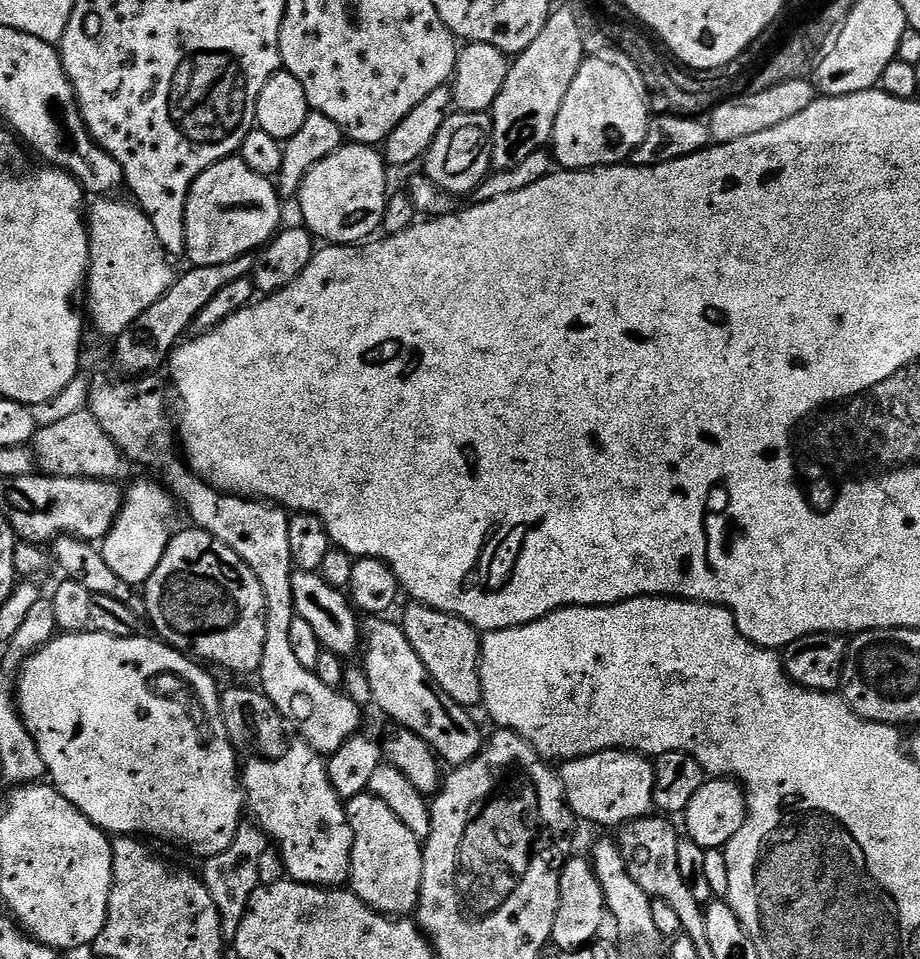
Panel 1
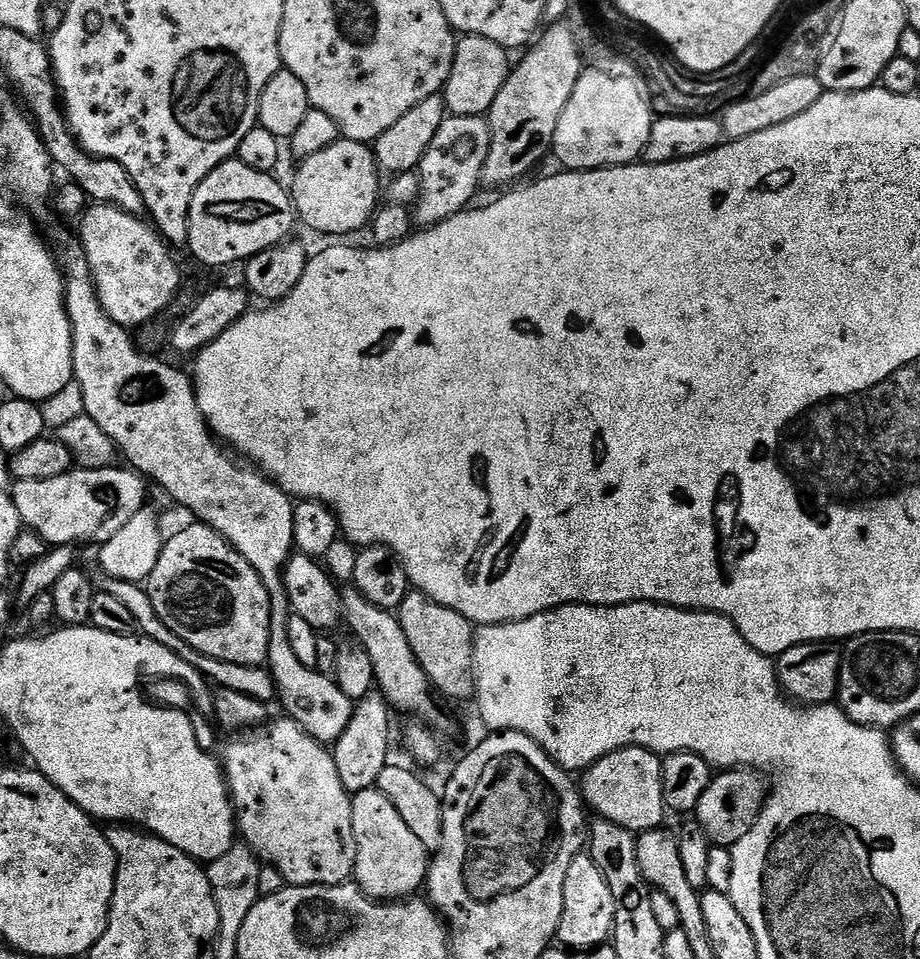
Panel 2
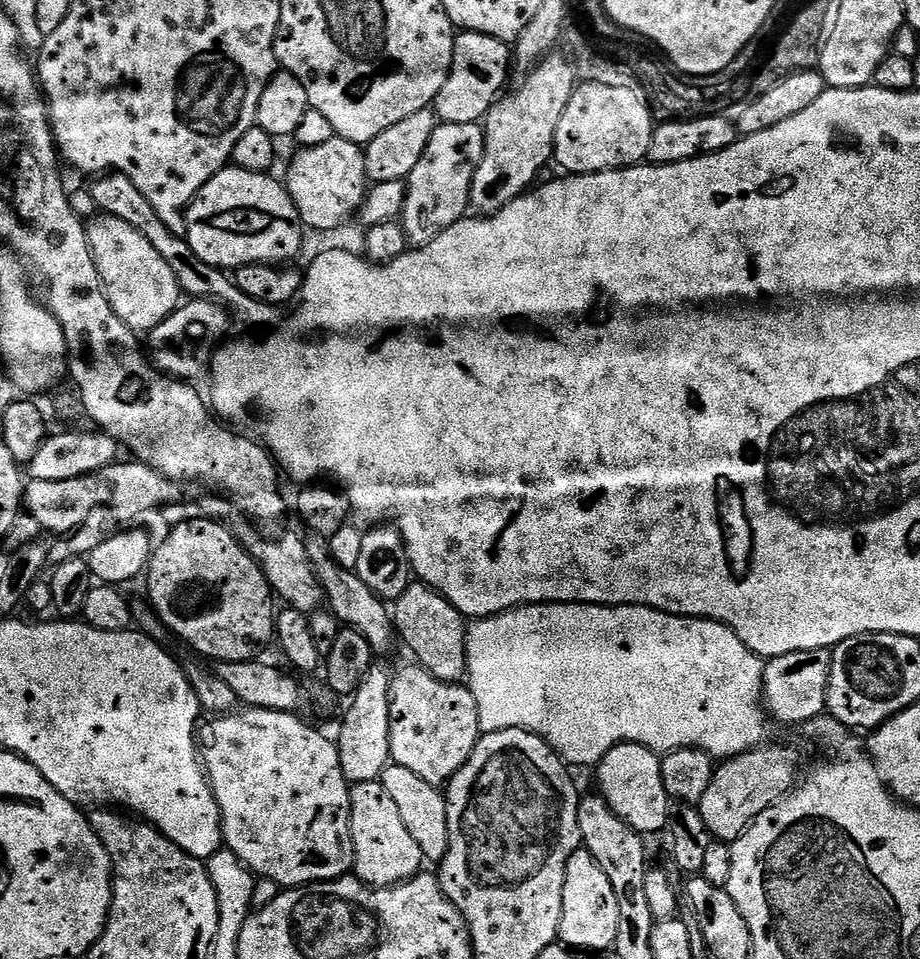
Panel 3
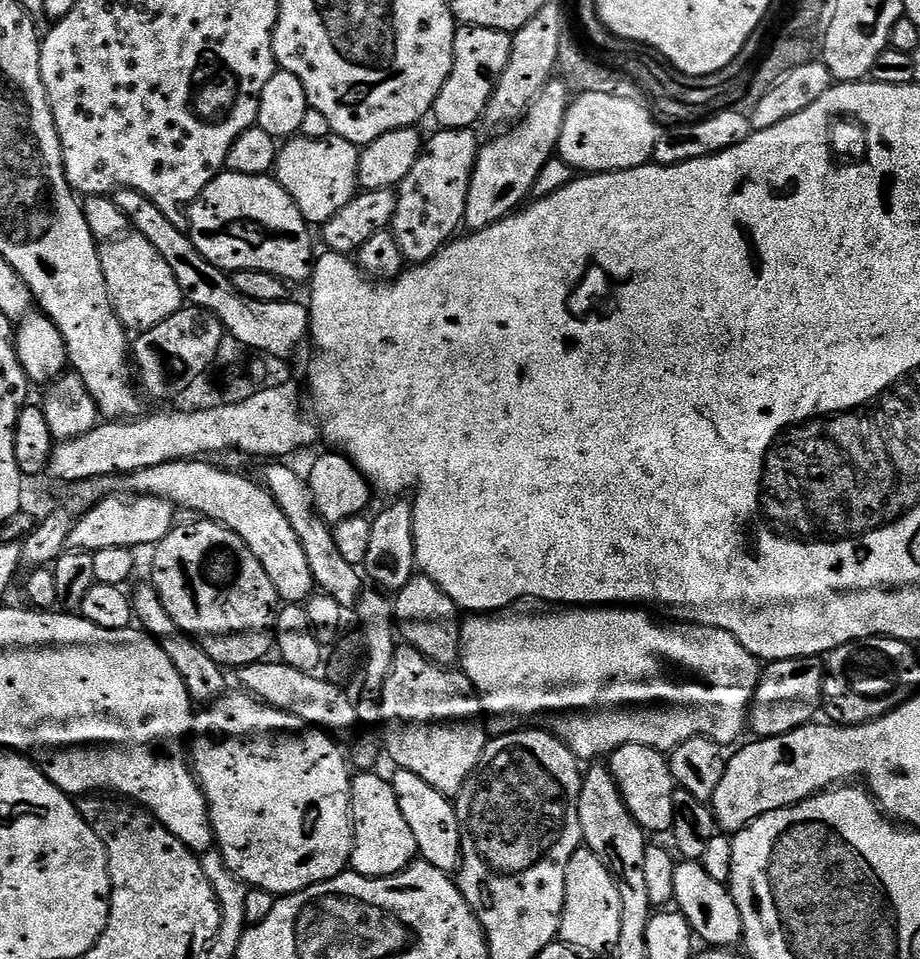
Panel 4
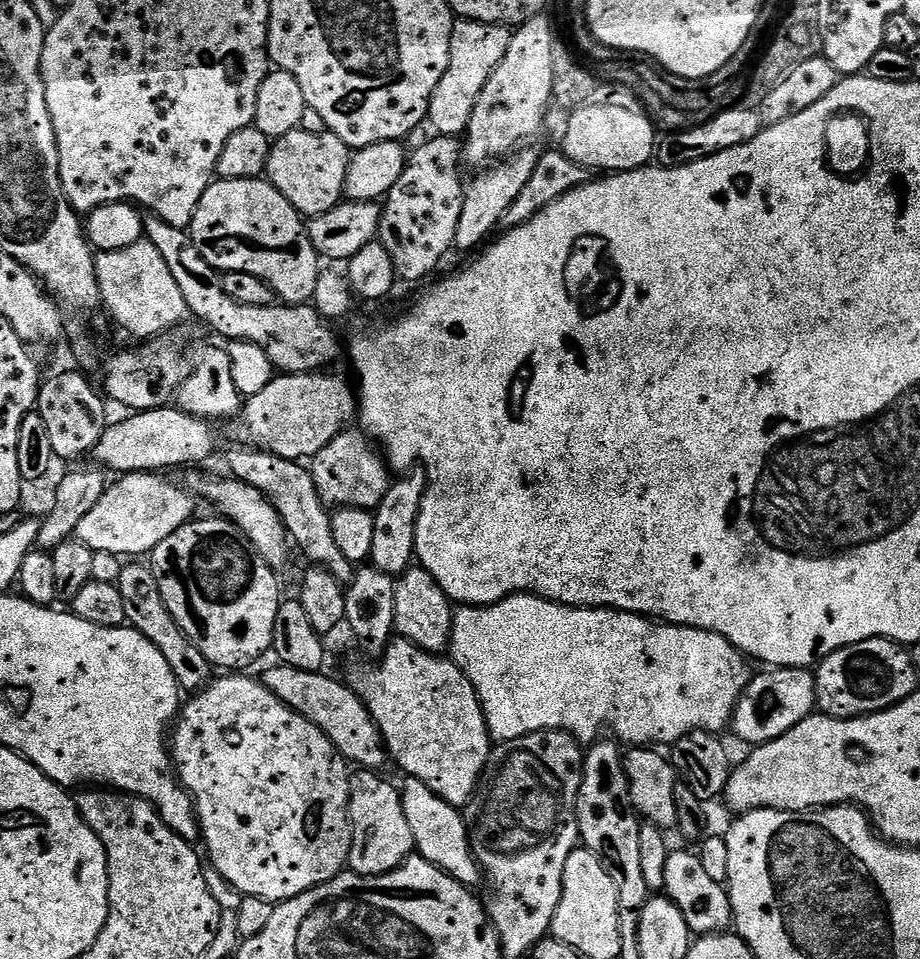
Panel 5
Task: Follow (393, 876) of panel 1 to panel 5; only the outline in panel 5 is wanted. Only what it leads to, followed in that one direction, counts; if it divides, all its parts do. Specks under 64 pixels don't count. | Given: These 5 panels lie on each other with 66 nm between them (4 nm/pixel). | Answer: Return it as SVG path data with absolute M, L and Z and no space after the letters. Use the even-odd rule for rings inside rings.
M360 770L350 780L348 818L352 825L352 849L347 867L360 876L381 876L392 872L413 855L416 843L410 834L410 822L406 822L406 810L402 810L400 788L383 780L376 770Z

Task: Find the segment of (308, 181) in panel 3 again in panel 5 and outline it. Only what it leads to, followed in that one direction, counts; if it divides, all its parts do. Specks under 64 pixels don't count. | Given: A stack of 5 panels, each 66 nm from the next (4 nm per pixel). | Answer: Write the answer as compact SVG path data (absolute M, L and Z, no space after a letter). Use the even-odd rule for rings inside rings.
M297 130L275 137L268 159L267 179L281 192L301 216L311 218L326 214L334 205L345 199L344 183L350 159L350 149L342 138L327 130L306 132Z

